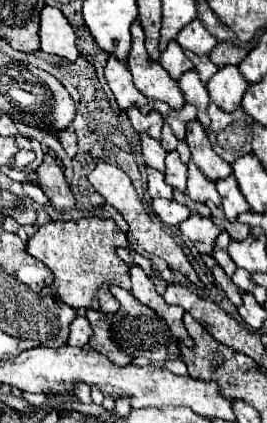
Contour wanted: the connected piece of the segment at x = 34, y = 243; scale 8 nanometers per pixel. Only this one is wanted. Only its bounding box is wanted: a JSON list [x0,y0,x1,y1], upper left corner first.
[28,219,130,313]

